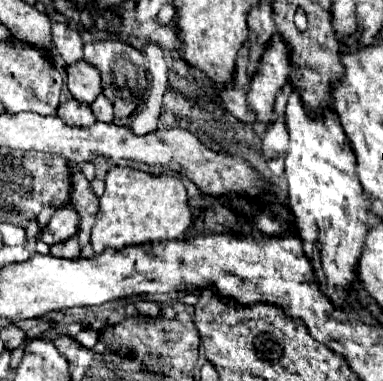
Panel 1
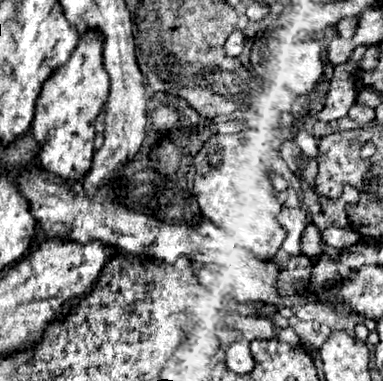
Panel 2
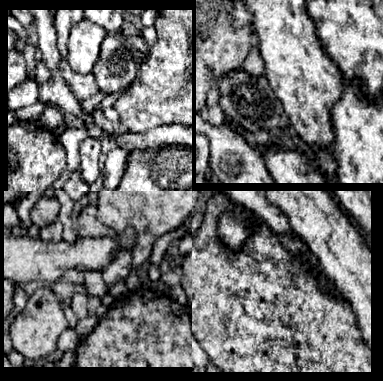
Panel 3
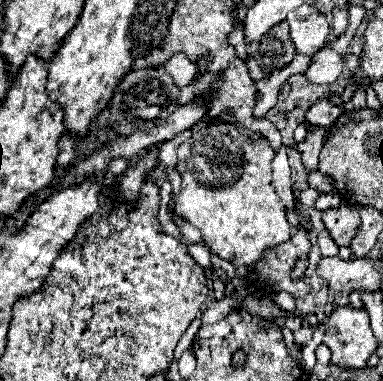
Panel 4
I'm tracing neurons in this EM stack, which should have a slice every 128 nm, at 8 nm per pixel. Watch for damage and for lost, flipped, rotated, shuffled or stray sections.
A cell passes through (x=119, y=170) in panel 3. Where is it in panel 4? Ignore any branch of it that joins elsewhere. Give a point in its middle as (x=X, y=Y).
(x=281, y=172)

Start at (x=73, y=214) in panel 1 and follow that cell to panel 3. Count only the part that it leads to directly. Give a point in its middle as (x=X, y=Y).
(x=46, y=212)

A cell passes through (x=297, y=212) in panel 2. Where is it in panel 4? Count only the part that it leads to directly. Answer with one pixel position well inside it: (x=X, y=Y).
(x=275, y=266)

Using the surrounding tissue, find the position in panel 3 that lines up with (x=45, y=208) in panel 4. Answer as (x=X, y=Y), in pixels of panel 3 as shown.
(x=324, y=199)

